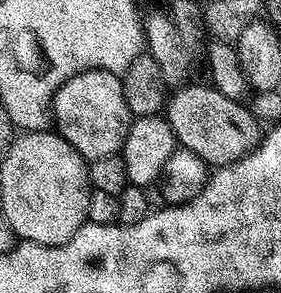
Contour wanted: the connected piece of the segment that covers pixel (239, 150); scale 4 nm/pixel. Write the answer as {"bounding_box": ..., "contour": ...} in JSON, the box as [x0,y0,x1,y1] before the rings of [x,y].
{"bounding_box":[164,85,264,168],"contour":[[[194,85],[177,87],[169,95],[164,111],[166,123],[172,128],[179,147],[196,152],[196,156],[210,168],[230,166],[251,154],[262,141],[264,130],[249,107],[209,85]]]}

